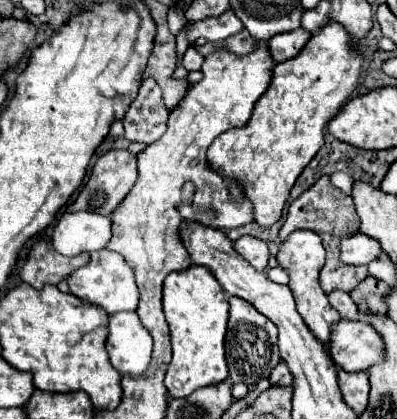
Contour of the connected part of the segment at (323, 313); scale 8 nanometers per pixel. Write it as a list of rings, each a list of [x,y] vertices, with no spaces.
[[[294,231],[280,245],[278,263],[290,275],[290,285],[288,287],[292,289],[292,295],[294,295],[296,309],[298,309],[300,317],[304,319],[308,329],[326,345],[328,339],[330,339],[330,325],[340,321],[340,315],[338,315],[336,309],[332,309],[332,305],[328,303],[326,293],[322,291],[322,287],[318,283],[318,273],[320,273],[320,267],[324,265],[324,247],[322,247],[322,241],[316,239],[316,235],[312,231]]]

